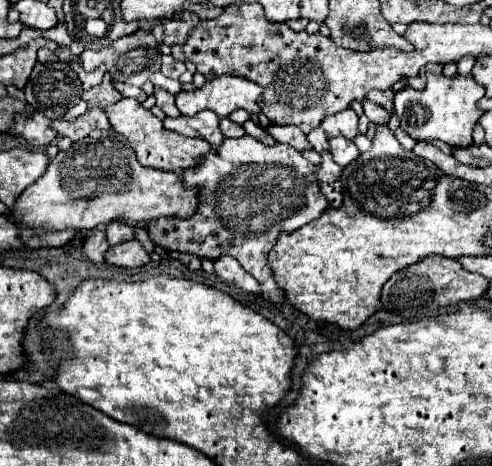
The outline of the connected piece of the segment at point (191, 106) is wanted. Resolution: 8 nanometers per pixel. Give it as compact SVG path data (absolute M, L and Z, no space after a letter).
M218 76L206 80L196 92L180 92L176 96L176 106L184 116L194 116L200 110L212 110L220 118L230 116L234 110L244 108L250 114L256 114L262 88L250 80L238 76Z

